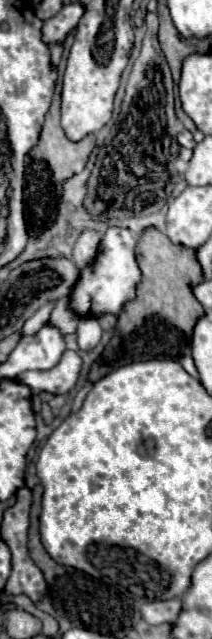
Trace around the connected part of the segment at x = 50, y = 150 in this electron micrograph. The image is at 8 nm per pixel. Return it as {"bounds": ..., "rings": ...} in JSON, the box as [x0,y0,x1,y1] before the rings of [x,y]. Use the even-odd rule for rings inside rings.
{"bounds":[27,100,95,184],"rings":[[[53,100],[43,124],[41,138],[37,146],[29,152],[27,164],[29,166],[33,162],[47,164],[51,178],[63,184],[67,178],[79,174],[85,168],[93,146],[95,136],[87,136],[81,142],[71,142],[65,136],[65,132],[59,126],[59,100]]]}

